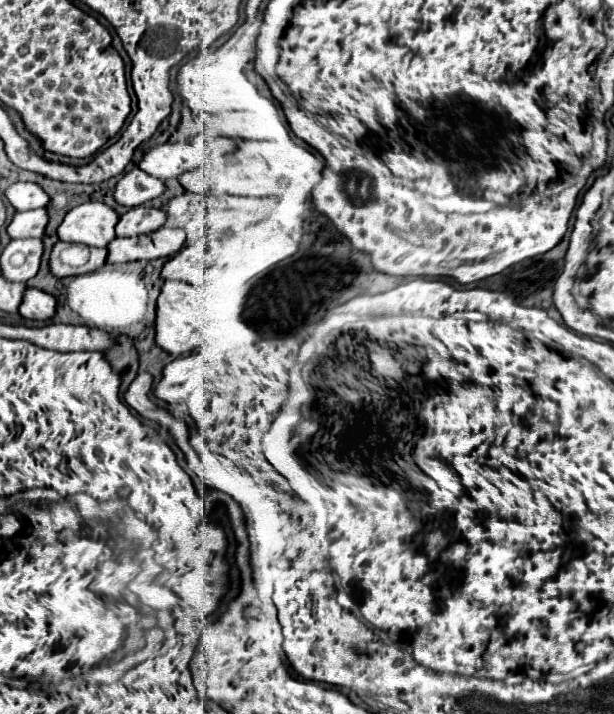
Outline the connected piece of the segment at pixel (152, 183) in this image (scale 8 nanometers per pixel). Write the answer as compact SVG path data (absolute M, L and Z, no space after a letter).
M140 167L126 173L114 189L114 199L126 207L138 207L150 199L160 197L166 191L166 183L158 177L150 177Z

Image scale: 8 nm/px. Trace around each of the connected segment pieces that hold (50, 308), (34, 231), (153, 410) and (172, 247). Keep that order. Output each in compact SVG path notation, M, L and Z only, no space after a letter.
M28 287L24 293L24 301L20 305L20 315L36 321L52 319L56 315L56 299L46 291Z
M32 209L32 211L22 211L16 213L12 223L8 225L8 235L12 239L24 239L24 237L44 237L46 227L48 227L48 209Z
M140 371L138 377L132 381L132 385L128 387L124 399L126 403L136 409L142 417L154 419L156 423L162 427L168 427L168 411L158 407L152 399L150 399L150 389L152 389L152 375L148 371Z
M162 227L150 235L114 239L108 245L108 263L126 263L140 259L160 259L176 255L184 243L168 243L168 239L186 239L182 229Z

